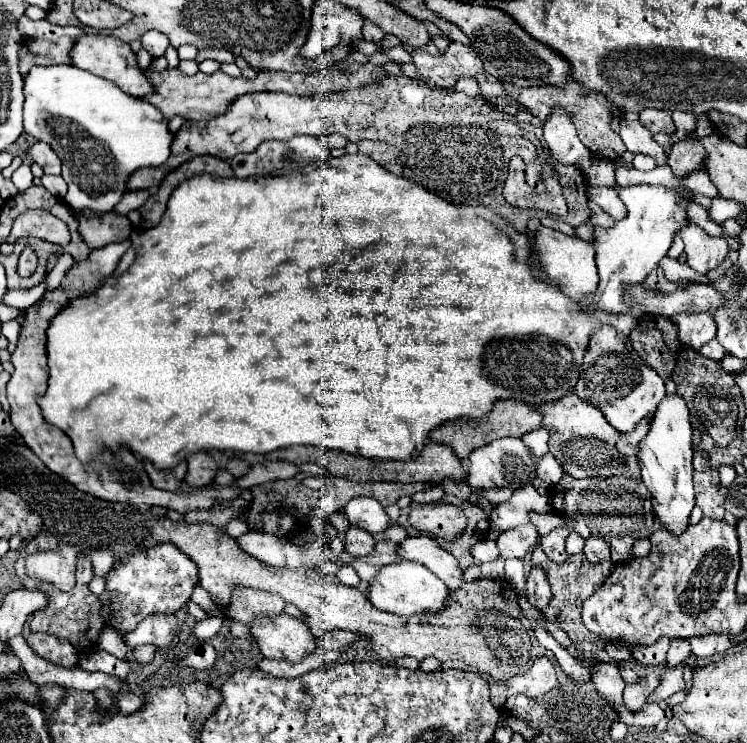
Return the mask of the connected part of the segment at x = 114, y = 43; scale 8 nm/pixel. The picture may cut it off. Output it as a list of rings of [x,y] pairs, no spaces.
[[[85,35],[77,39],[77,45],[73,47],[73,65],[79,69],[85,69],[93,75],[99,75],[107,81],[113,81],[123,93],[131,95],[131,97],[145,97],[151,95],[155,91],[153,83],[147,81],[145,73],[141,71],[139,63],[137,63],[137,55],[131,51],[131,47],[127,43],[121,43],[115,37],[95,37],[95,35]]]

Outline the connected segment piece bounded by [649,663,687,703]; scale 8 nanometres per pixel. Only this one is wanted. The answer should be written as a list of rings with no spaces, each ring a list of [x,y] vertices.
[[[687,663],[681,665],[679,669],[669,669],[665,675],[663,675],[663,681],[659,683],[659,687],[649,695],[649,703],[661,703],[665,701],[667,697],[671,697],[673,693],[677,691],[683,691],[685,689],[685,681],[683,681],[683,671],[685,671]]]

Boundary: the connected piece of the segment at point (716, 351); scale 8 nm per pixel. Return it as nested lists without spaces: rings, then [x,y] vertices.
[[[713,339],[713,341],[711,341],[711,343],[707,343],[705,347],[701,347],[701,349],[699,349],[699,353],[701,353],[703,357],[715,359],[715,361],[719,361],[719,359],[723,359],[723,357],[725,357],[725,349],[719,345],[719,341],[717,341],[717,339]]]

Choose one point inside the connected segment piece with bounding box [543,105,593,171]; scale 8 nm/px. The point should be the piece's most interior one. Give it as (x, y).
(559, 132)

